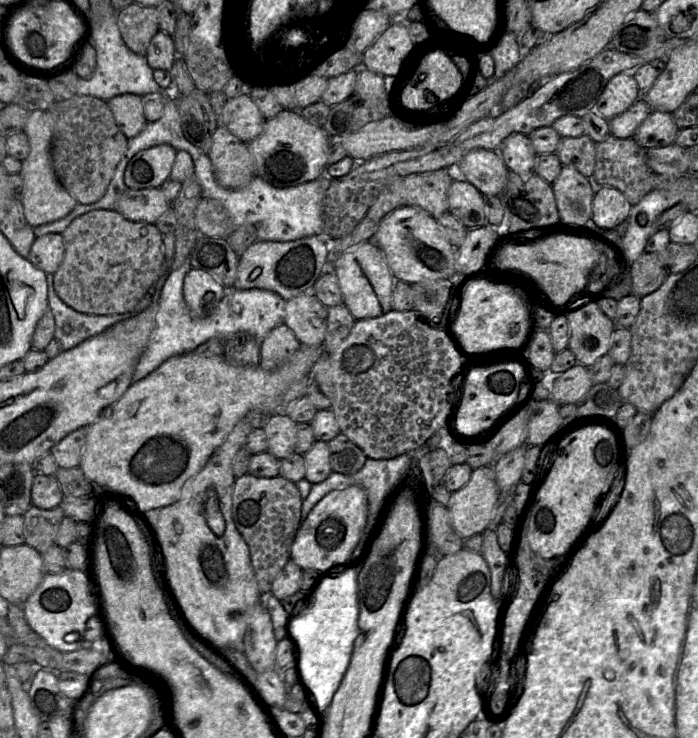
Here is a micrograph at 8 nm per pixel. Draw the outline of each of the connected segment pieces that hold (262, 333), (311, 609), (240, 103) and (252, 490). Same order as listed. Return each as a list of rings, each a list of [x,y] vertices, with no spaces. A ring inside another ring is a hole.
[[[187,259],[186,262],[184,262],[178,269],[168,271],[163,277],[163,285],[161,288],[159,309],[155,319],[155,327],[135,368],[132,383],[138,382],[146,377],[171,357],[192,352],[196,347],[213,337],[228,339],[229,337],[237,334],[249,334],[256,339],[262,340],[276,326],[284,323],[287,301],[285,301],[276,292],[258,288],[226,289],[225,296],[212,314],[204,318],[193,317],[183,297],[184,278],[191,268],[192,267]]]
[[[350,569],[337,577],[326,578],[307,606],[291,622],[291,634],[300,646],[302,677],[322,712],[330,706],[339,688],[359,634],[358,575],[361,569]]]
[[[248,94],[228,99],[220,113],[220,124],[245,143],[257,138],[265,123],[265,117]]]
[[[246,473],[235,480],[232,517],[249,547],[255,577],[262,594],[271,593],[275,578],[290,560],[292,544],[302,522],[302,501],[296,483],[281,475],[262,478]]]

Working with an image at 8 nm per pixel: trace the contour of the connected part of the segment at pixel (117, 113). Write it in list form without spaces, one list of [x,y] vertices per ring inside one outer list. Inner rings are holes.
[[[126,93],[115,96],[107,102],[117,125],[128,139],[135,137],[143,130],[147,120],[141,96]]]

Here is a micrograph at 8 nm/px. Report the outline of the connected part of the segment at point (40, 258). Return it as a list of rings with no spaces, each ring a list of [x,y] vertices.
[[[49,233],[35,238],[27,259],[45,273],[54,274],[61,266],[64,256],[62,234]]]

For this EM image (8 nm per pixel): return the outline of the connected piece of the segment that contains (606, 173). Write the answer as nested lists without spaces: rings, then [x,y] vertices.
[[[611,134],[603,141],[596,143],[595,166],[592,181],[596,187],[613,187],[623,193],[631,206],[636,205],[647,193],[655,188],[655,174],[645,161],[645,150],[633,138],[616,138]]]

